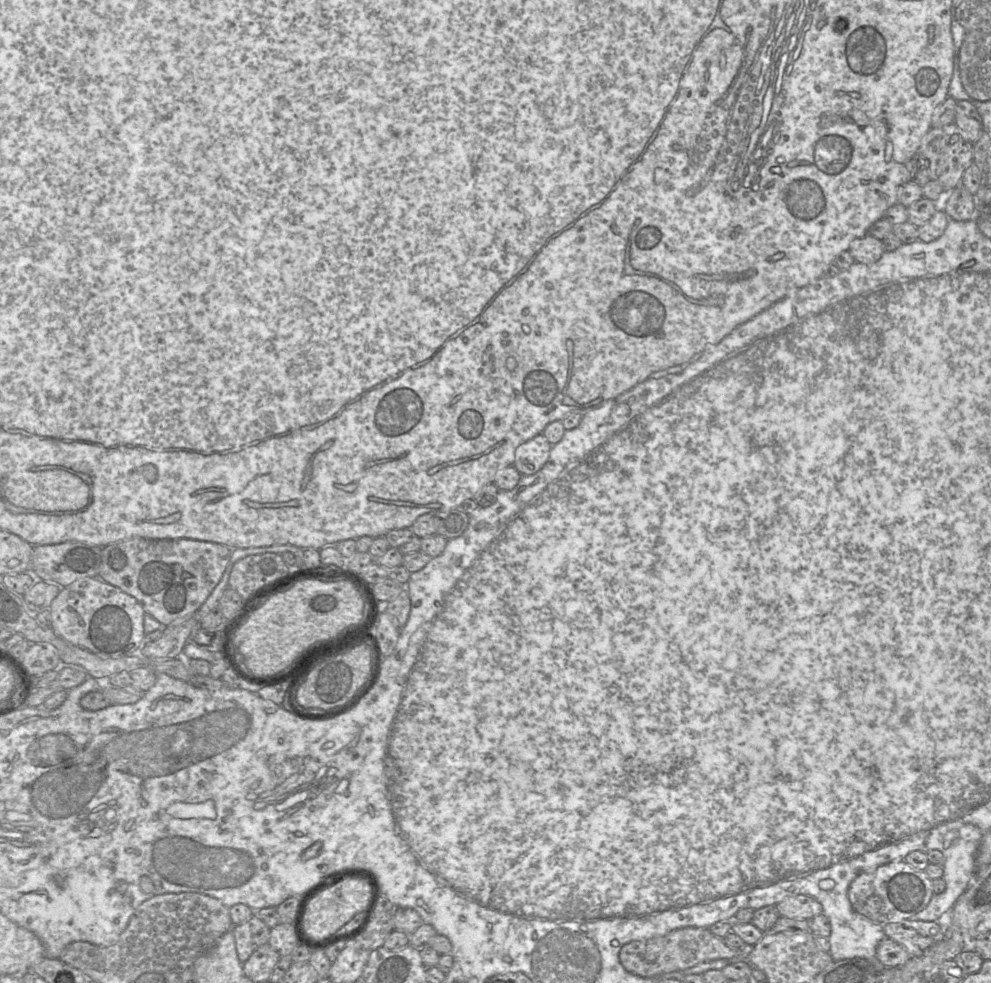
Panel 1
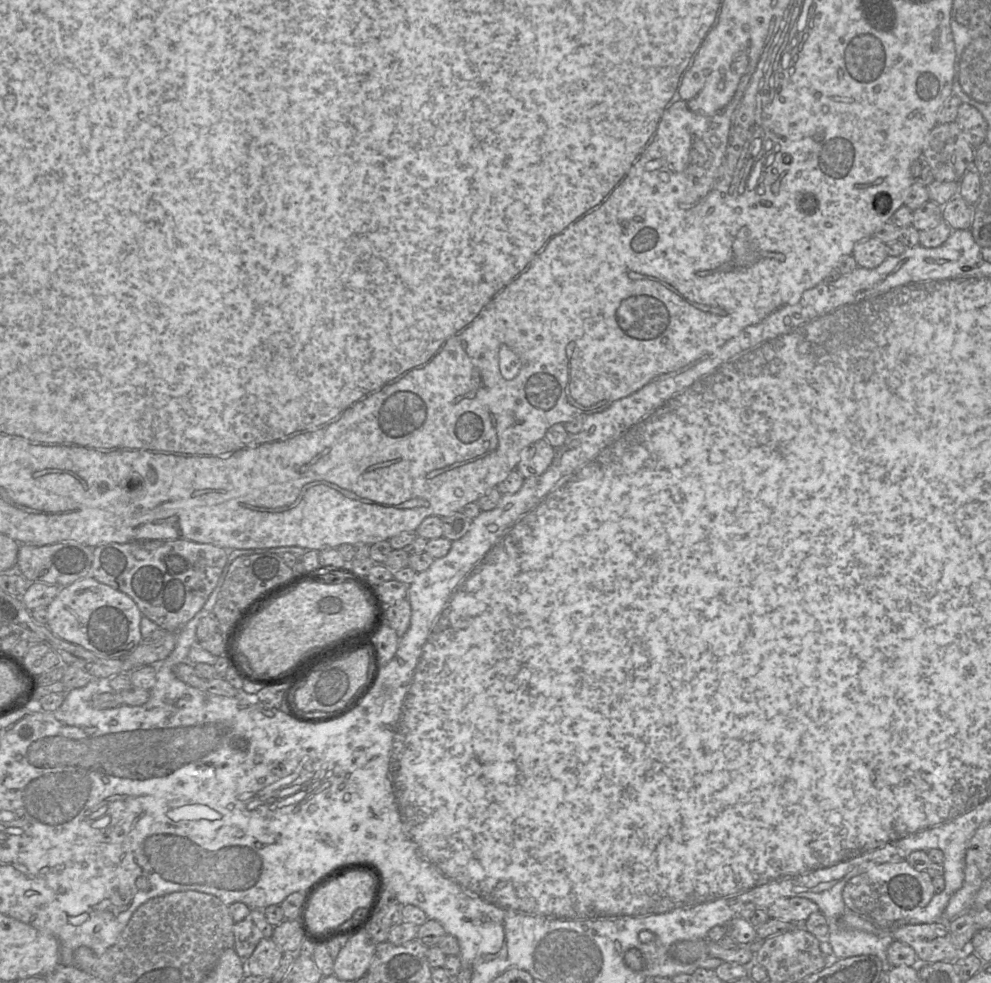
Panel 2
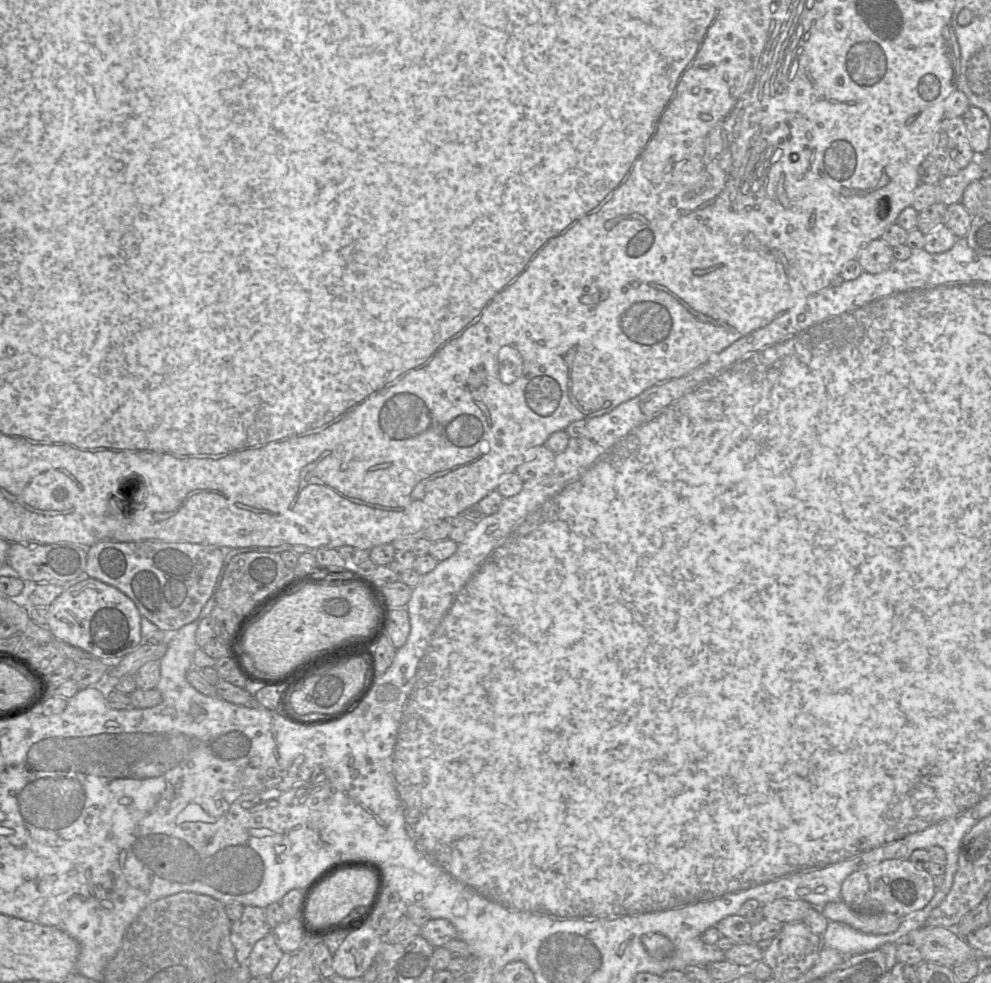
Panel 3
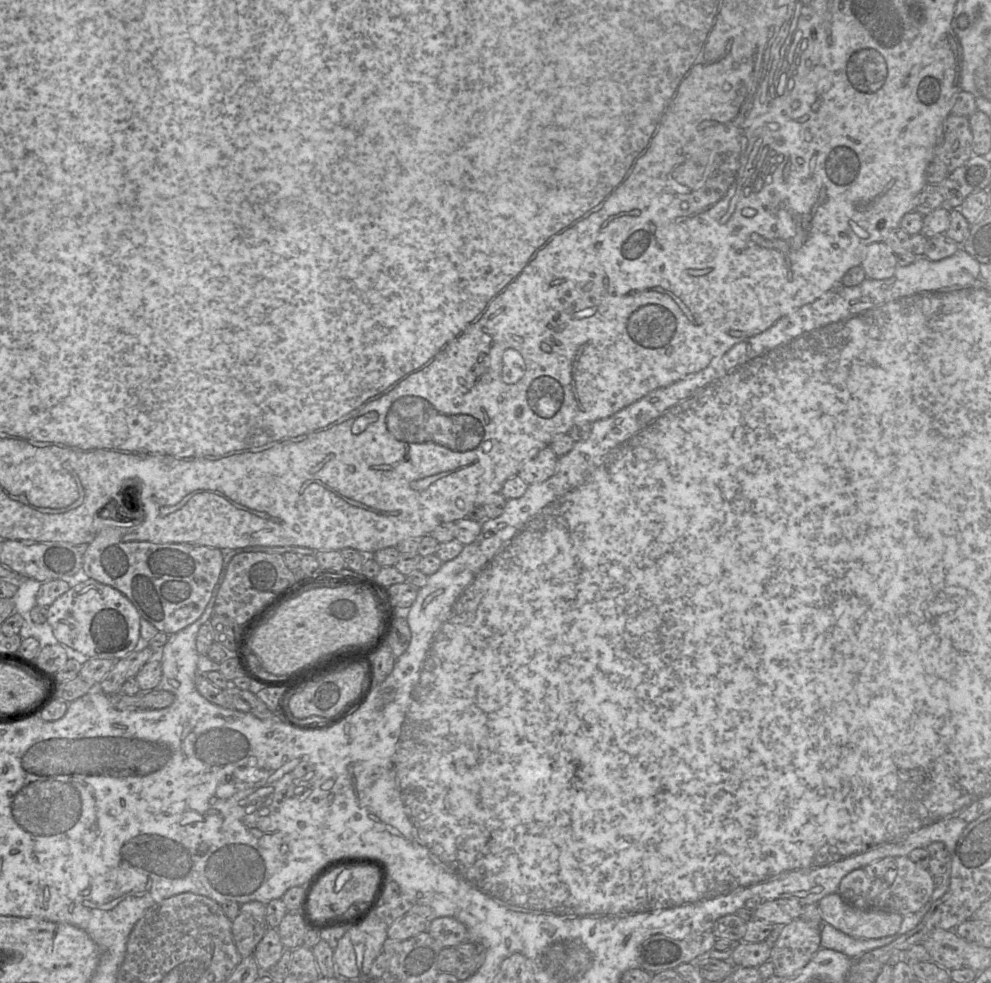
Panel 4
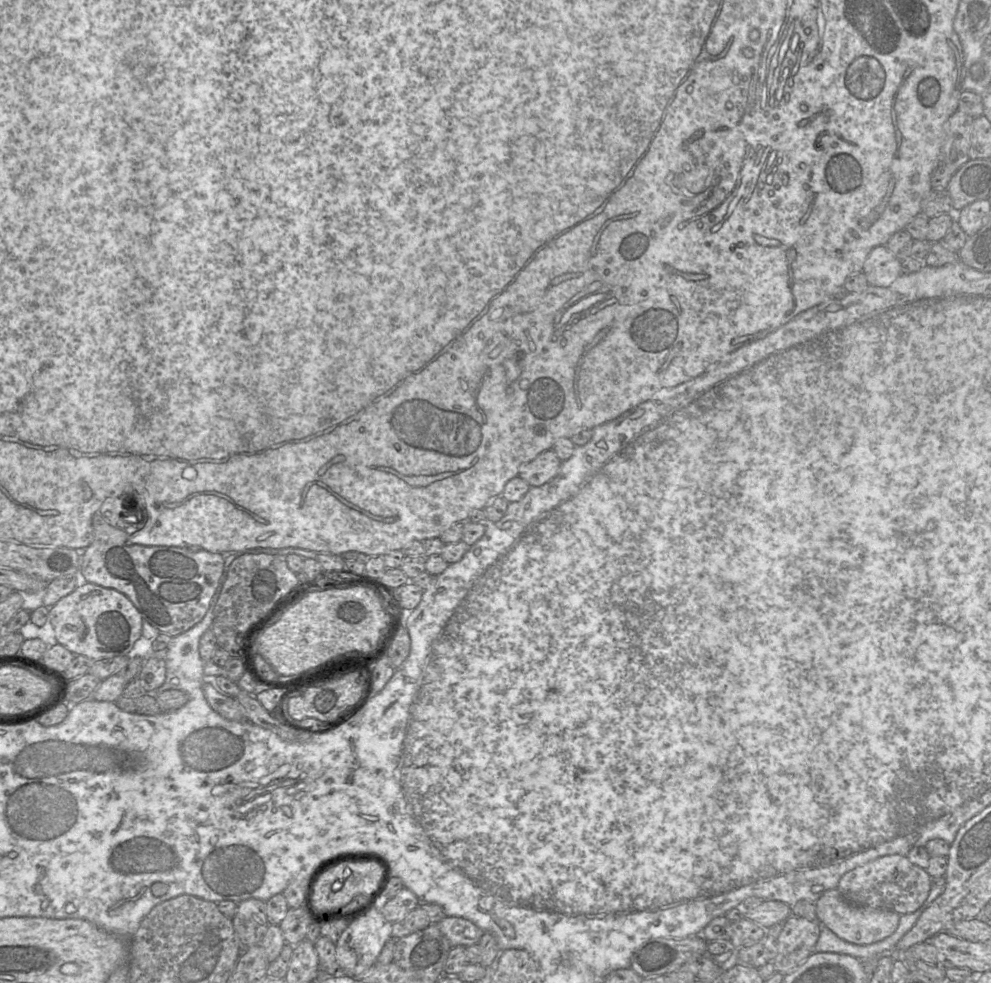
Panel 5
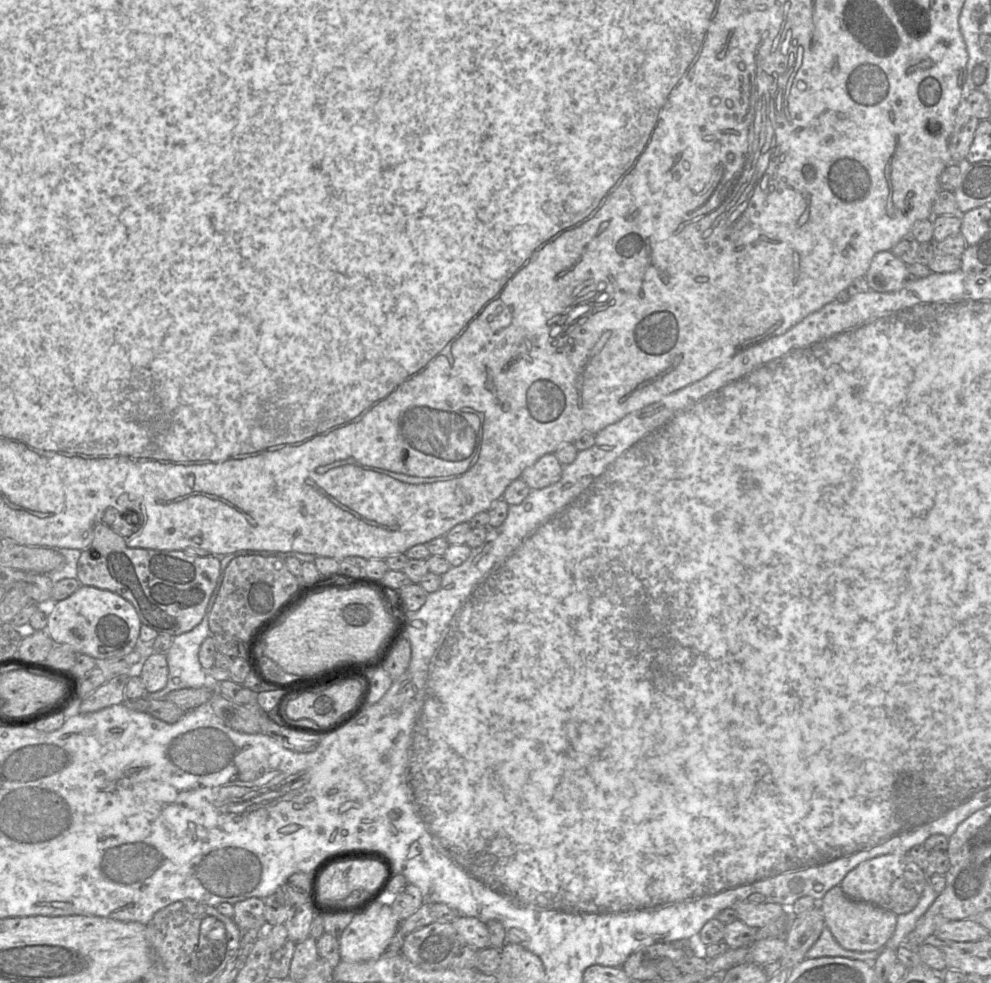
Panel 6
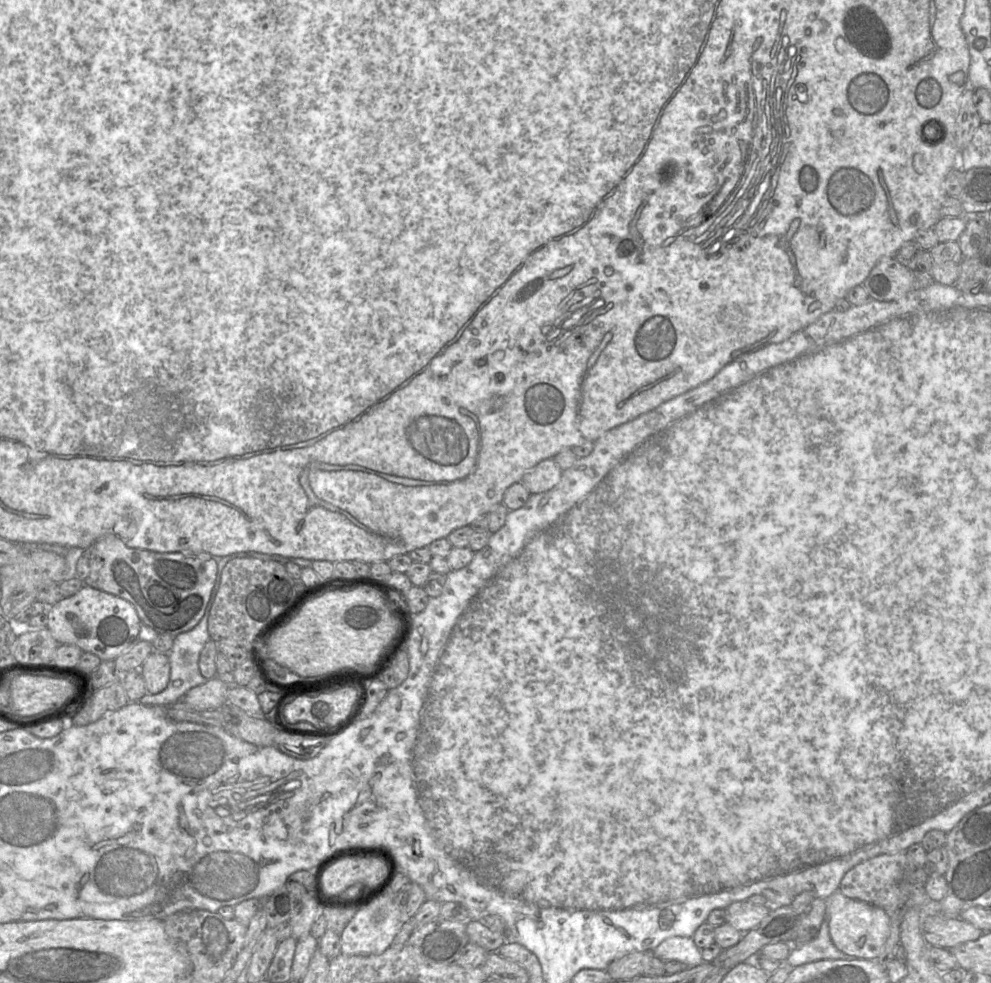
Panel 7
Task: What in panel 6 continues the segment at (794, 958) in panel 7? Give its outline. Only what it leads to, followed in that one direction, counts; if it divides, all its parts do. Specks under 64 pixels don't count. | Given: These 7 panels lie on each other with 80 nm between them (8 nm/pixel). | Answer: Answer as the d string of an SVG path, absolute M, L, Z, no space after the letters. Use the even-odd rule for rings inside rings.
M824 922L824 927L822 929L820 936L807 951L806 958L813 959L824 956L845 957L853 960L865 961L870 965L872 965L873 967L873 962L882 952L882 950L883 947L878 950L868 951L868 952L857 952L857 951L846 950L838 944L838 942L835 940L831 931L825 925Z

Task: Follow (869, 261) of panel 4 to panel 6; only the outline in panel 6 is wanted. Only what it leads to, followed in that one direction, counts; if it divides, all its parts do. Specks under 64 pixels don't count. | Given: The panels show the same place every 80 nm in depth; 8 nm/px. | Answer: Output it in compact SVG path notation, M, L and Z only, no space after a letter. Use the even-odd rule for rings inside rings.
M883 250L873 257L864 278L874 292L893 292L908 280L907 265L890 250Z

